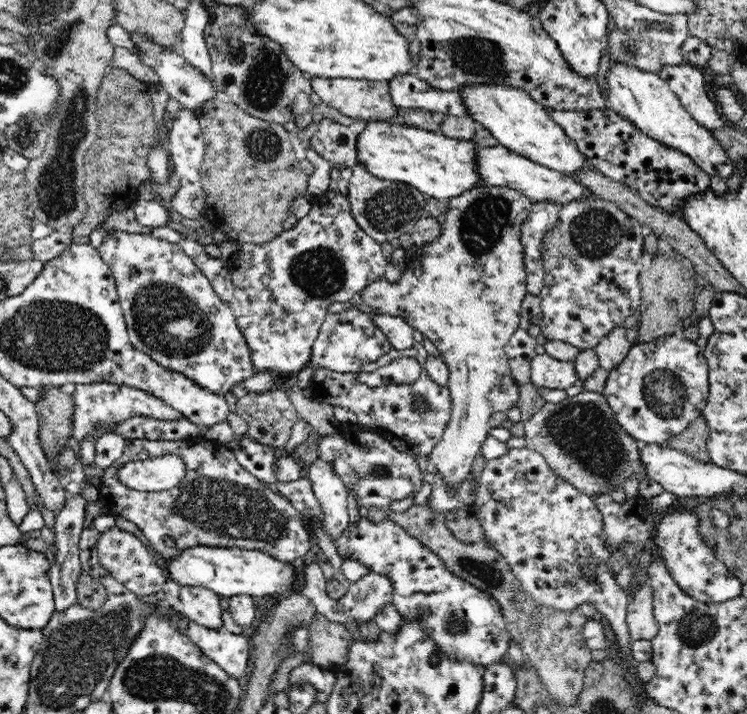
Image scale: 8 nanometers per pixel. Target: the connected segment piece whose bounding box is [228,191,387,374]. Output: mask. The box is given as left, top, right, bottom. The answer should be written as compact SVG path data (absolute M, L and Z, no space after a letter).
M327 191L322 204L312 203L310 212L298 219L291 229L284 229L266 244L239 244L236 256L228 262L234 289L229 307L233 309L238 328L249 344L251 360L256 370L290 374L306 368L311 361L313 344L328 308L334 302L348 302L370 283L383 278L387 260L380 244L359 227L347 196Z

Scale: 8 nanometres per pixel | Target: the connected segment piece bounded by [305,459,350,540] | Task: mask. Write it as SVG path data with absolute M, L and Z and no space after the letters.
M317 459L305 469L312 491L322 507L322 528L336 540L350 523L347 507L348 492L342 479L334 474L330 463Z

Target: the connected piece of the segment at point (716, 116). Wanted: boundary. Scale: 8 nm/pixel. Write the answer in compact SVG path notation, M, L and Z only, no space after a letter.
M684 60L682 64L662 67L657 72L676 93L680 102L703 127L709 131L724 128L726 122L716 110L716 104L708 97L702 71Z

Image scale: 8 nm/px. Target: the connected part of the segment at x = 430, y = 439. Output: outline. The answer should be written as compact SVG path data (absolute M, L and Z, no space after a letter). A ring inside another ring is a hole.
M391 348L384 356L374 362L365 364L359 371L372 372L376 368L386 366L398 358L415 358L422 365L420 378L412 384L387 384L370 388L358 380L359 372L334 372L328 368L314 368L310 384L312 398L319 403L327 403L332 407L338 406L357 416L357 424L382 435L394 449L412 455L417 460L418 456L429 456L435 444L442 440L443 432L449 423L452 404L449 390L434 382L426 373L424 358L417 349L406 348L396 350ZM418 406L427 406L428 413L420 413Z

